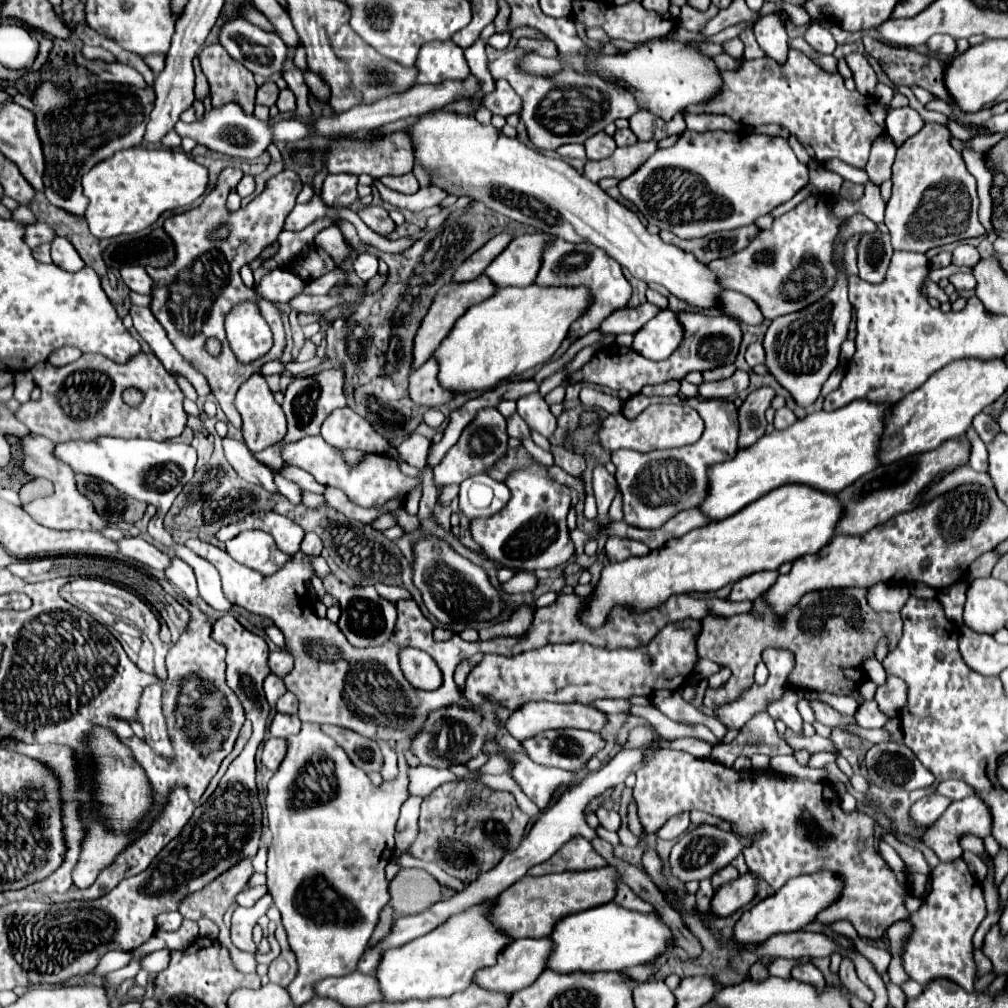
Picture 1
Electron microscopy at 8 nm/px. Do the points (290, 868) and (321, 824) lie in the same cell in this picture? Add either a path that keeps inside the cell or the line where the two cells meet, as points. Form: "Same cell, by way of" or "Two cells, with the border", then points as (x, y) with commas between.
Same cell, by way of (287, 865)

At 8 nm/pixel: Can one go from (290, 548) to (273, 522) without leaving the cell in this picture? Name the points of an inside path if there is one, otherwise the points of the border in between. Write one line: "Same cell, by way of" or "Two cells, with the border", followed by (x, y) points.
Same cell, by way of (285, 529)

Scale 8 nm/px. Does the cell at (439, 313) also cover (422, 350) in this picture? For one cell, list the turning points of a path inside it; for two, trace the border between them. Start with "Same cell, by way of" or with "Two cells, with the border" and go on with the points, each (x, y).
Same cell, by way of (426, 332)

